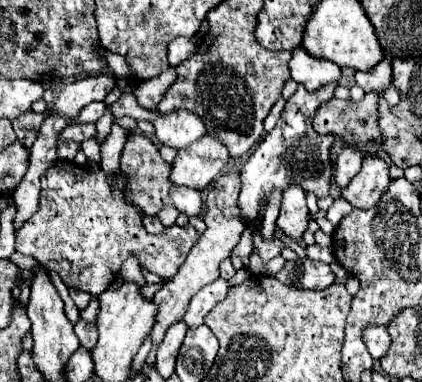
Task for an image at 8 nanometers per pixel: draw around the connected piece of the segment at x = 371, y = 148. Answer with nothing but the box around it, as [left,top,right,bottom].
[314,93,382,157]

